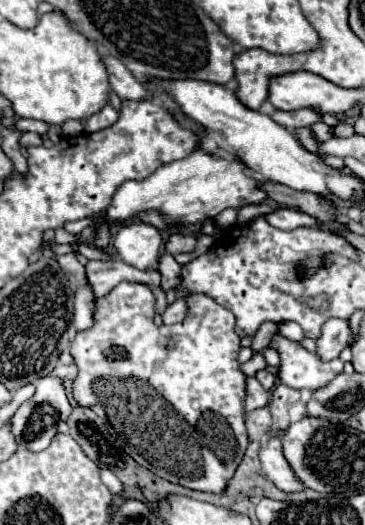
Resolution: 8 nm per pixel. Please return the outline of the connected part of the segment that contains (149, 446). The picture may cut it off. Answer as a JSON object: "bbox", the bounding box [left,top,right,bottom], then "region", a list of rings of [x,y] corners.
{"bbox":[71,282,247,494],"region":[[[121,282],[115,286],[107,296],[95,300],[95,314],[93,314],[93,326],[87,330],[77,332],[75,340],[71,342],[71,356],[79,368],[75,380],[73,380],[73,398],[79,406],[91,408],[99,418],[111,424],[111,428],[119,434],[121,448],[143,468],[151,470],[153,474],[161,476],[163,480],[169,480],[173,484],[181,484],[185,488],[201,490],[201,492],[213,492],[219,494],[227,480],[233,476],[235,468],[239,466],[245,448],[247,448],[247,430],[245,430],[245,410],[243,410],[243,398],[245,398],[245,380],[247,376],[241,372],[241,364],[237,360],[241,352],[241,338],[235,334],[235,316],[231,310],[219,306],[213,298],[207,298],[207,294],[191,294],[187,298],[187,318],[175,326],[155,326],[153,324],[153,308],[155,308],[155,294],[151,286],[141,282]]]}

